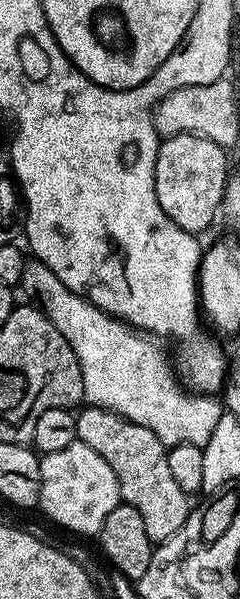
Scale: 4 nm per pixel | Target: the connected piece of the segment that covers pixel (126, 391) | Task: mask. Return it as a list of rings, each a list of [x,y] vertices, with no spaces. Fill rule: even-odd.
[[[33,257],[26,260],[20,287],[39,299],[35,300],[52,325],[56,325],[56,329],[64,333],[64,341],[72,345],[72,353],[76,353],[76,361],[80,361],[84,400],[89,406],[116,413],[136,425],[144,425],[144,429],[156,433],[168,449],[181,443],[205,447],[208,437],[212,437],[212,429],[216,429],[216,421],[220,421],[224,413],[223,404],[206,393],[182,391],[174,376],[174,367],[155,336],[101,311],[84,296],[65,287],[48,265]]]

